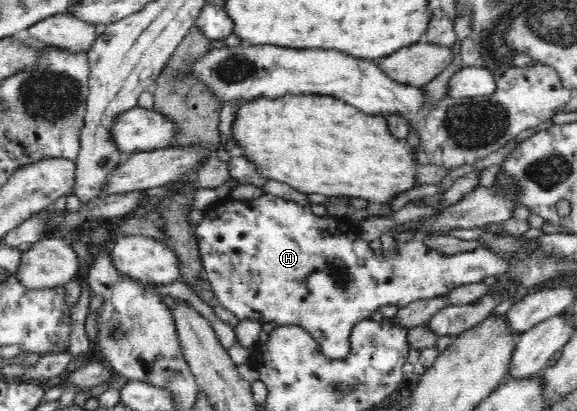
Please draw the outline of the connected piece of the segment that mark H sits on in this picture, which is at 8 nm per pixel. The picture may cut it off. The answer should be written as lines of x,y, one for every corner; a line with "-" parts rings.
270,194
259,195
257,199
221,199
221,204
213,203
204,211
204,218
196,224
196,239
199,245
199,254
201,255
201,263
205,272
205,278
211,284
211,290
214,291
218,302
226,310
230,310
239,321
244,319
260,320
264,326
266,323
272,322
275,326
282,325
298,325
310,331
314,335
314,339
318,341
320,350
331,359
340,360
349,353
349,336
352,326
358,321
370,319
370,316
382,308
382,306
395,306
404,308
415,300
422,300
427,298
434,298
450,293
452,290
461,287
462,285
482,283
484,278
488,276
502,275
509,268
509,264
500,257
492,255
484,248
474,248
468,252
456,252
456,254
443,254
430,246
423,244
423,240
413,239
406,241
398,246
396,252
392,254
384,254
382,248
378,250
370,249
370,242
362,240
360,234
356,234
355,242
352,242
352,234
354,228
342,228
340,226
339,217
324,215
316,216
314,212
310,211
310,207
295,203
294,200
282,199
282,196
275,196

